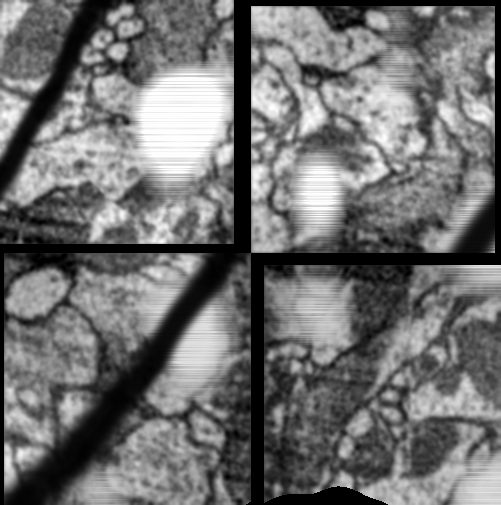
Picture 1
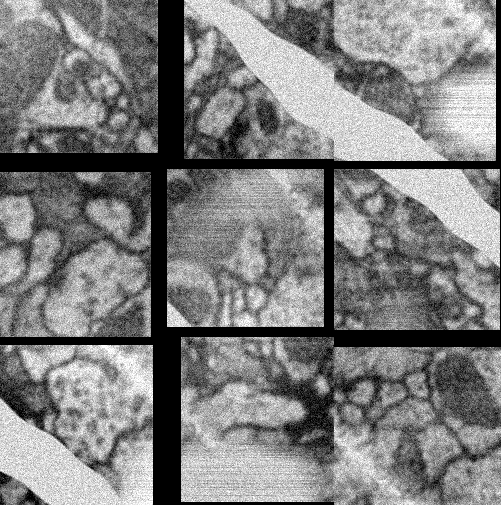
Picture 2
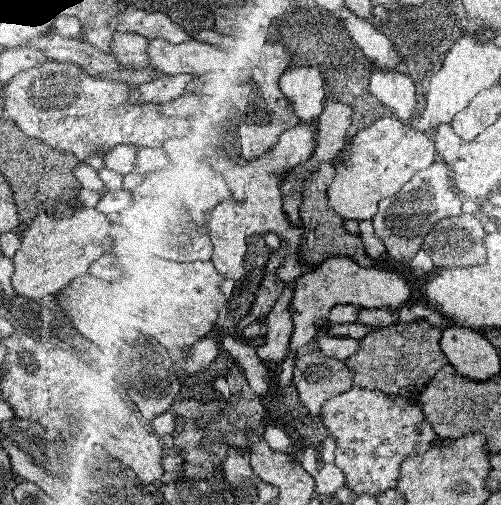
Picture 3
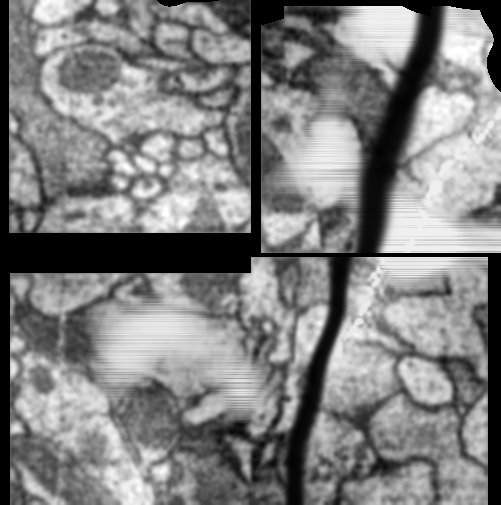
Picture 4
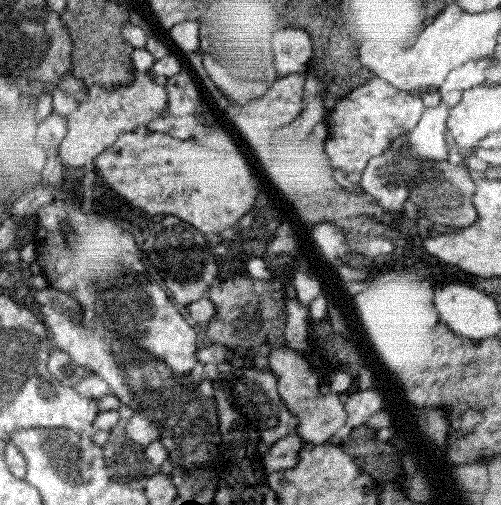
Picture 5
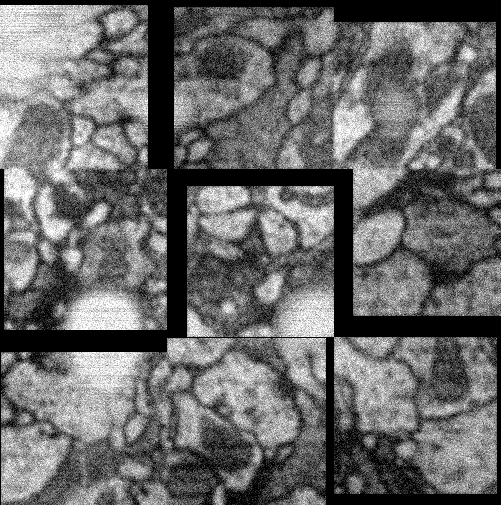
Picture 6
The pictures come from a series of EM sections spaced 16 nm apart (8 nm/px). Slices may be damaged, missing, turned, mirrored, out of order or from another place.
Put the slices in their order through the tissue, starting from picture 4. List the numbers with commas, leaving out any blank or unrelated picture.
4, 3, 2, 6, 5, 1

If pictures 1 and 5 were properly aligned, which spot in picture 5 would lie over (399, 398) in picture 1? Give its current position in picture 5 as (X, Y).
(97, 405)

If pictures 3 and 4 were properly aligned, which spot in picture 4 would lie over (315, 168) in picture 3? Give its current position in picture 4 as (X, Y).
(343, 218)

